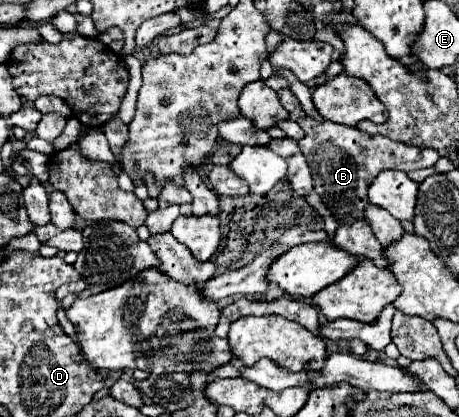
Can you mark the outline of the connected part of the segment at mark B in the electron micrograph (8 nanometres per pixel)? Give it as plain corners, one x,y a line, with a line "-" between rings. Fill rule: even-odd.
311,117
299,119
299,125
307,133
299,147
303,155
307,157
307,163
311,167
313,185
327,209
335,215
337,221
343,221
345,217
339,215
351,215
353,219
365,221
365,207
367,207
367,189
369,183
385,169
397,169
397,171
413,171
413,169
425,169
433,167
439,159
439,153
435,149
421,149
411,147
399,141
391,141
383,135
371,137
367,133
359,133
355,127
339,125
333,121
315,121

